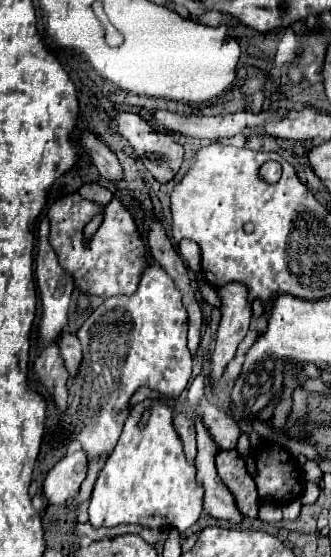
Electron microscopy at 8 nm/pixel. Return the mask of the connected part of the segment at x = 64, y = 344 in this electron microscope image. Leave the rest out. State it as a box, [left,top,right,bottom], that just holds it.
[60,332,82,378]

